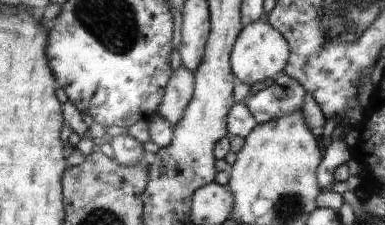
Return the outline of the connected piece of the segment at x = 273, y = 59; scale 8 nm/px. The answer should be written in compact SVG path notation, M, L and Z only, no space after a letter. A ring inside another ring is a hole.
M256 20L248 26L243 26L242 32L236 38L235 48L231 52L231 69L237 82L253 86L257 82L273 79L290 60L291 50L286 39L269 22Z

